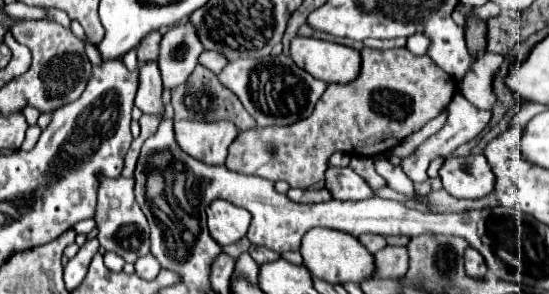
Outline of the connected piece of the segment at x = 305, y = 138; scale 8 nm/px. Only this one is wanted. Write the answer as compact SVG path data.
M406 47L400 49L362 49L362 69L360 75L350 83L330 83L320 101L316 103L310 117L296 121L286 127L252 127L242 131L228 149L226 167L244 173L244 175L258 175L272 183L286 181L290 187L308 189L314 183L324 179L324 171L328 167L328 159L332 153L346 153L346 155L362 155L372 157L378 153L388 153L394 145L404 141L410 133L416 133L426 125L430 119L438 117L456 93L456 81L448 73L442 73L430 57L412 55Z

